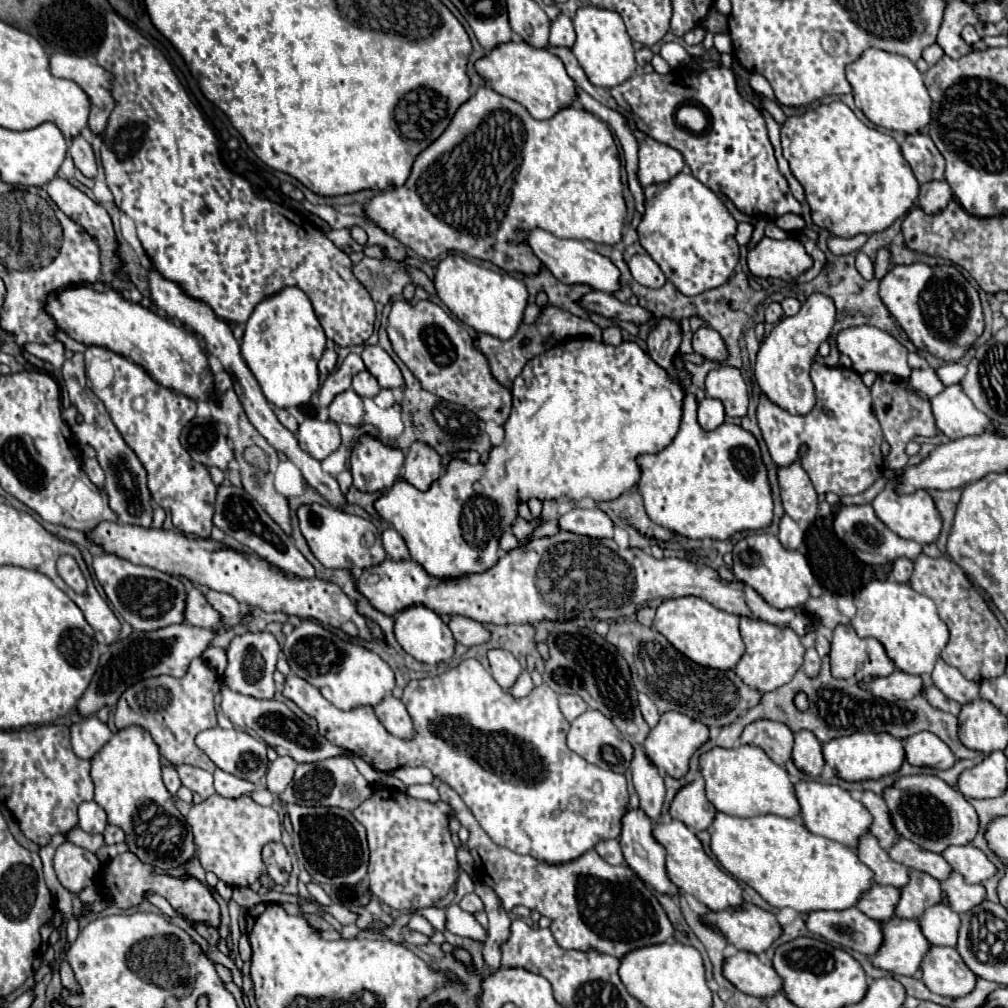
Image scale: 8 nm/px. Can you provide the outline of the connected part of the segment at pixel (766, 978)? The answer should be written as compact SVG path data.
M738 951L728 957L722 967L722 975L742 993L754 997L772 997L782 991L782 979L776 975L770 963L764 963L754 953Z

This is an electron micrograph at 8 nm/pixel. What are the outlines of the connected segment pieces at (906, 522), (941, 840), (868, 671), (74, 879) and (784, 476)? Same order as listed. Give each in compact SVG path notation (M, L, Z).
M898 469L896 477L888 479L884 489L874 497L872 507L876 511L876 517L902 539L912 539L912 541L922 543L922 545L936 541L940 527L942 527L942 521L940 521L940 515L930 499L930 495L926 491L914 491L912 495L900 495L896 491L896 483L900 483L900 475L904 475L904 469Z
M932 775L898 777L896 783L892 783L884 789L882 797L884 797L884 801L890 809L890 819L892 819L892 825L896 829L896 833L904 839L912 839L914 843L920 843L920 847L924 847L926 851L942 853L950 845L966 845L974 839L974 835L978 831L978 815L976 815L974 807L970 805L970 801L964 799L958 789L950 787L948 783L944 783L938 777L932 777Z
M838 625L830 649L832 675L838 679L856 679L870 683L878 677L888 677L896 671L888 659L884 645L878 639L860 639L850 625Z
M62 843L54 855L54 871L58 881L70 891L80 893L86 885L92 885L100 861L94 853L76 847L74 843Z
M798 461L790 463L788 467L778 467L778 485L780 485L780 497L786 515L790 515L798 523L811 525L818 513L818 495L808 479L808 473L800 467Z

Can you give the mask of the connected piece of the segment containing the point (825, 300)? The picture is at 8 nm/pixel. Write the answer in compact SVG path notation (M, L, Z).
M812 295L802 305L798 315L784 317L762 343L756 357L756 381L766 395L768 401L784 407L784 411L792 411L792 415L808 415L814 407L814 387L810 379L810 365L818 351L818 345L826 341L832 331L836 317L836 309L830 297Z

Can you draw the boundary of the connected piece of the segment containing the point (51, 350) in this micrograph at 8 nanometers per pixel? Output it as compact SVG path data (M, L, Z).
M26 343L24 349L44 361L50 361L54 367L62 367L64 363L64 351L62 351L62 343L50 343L50 345L42 345L42 343Z

